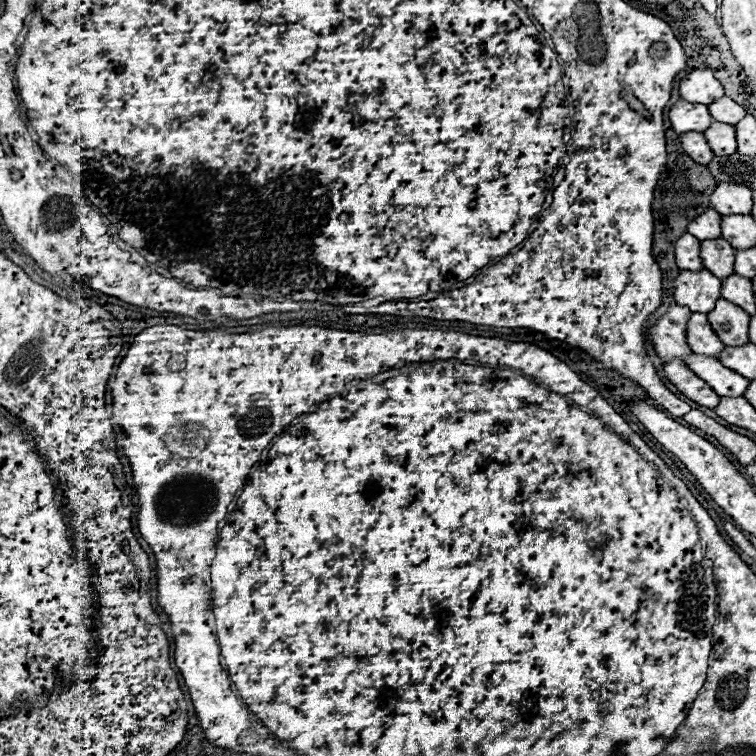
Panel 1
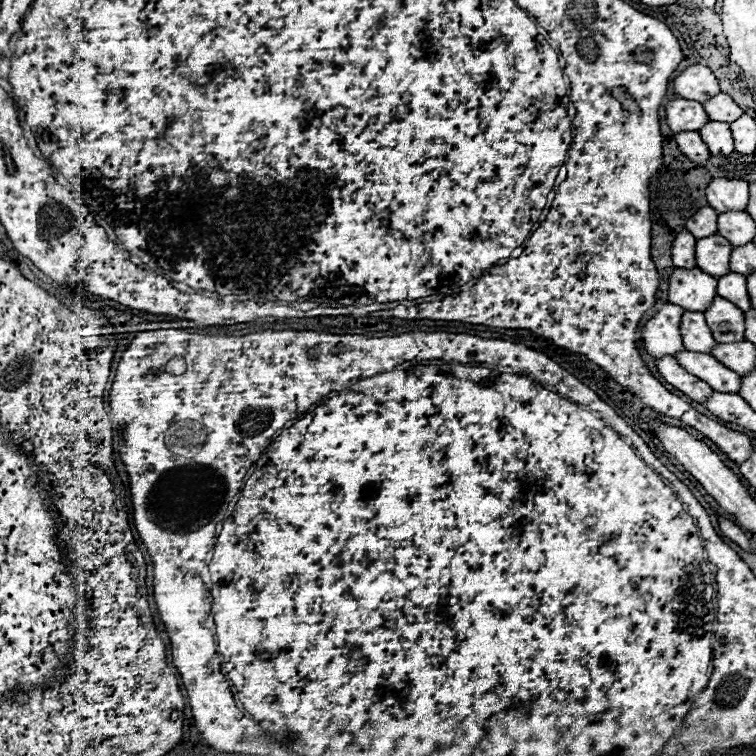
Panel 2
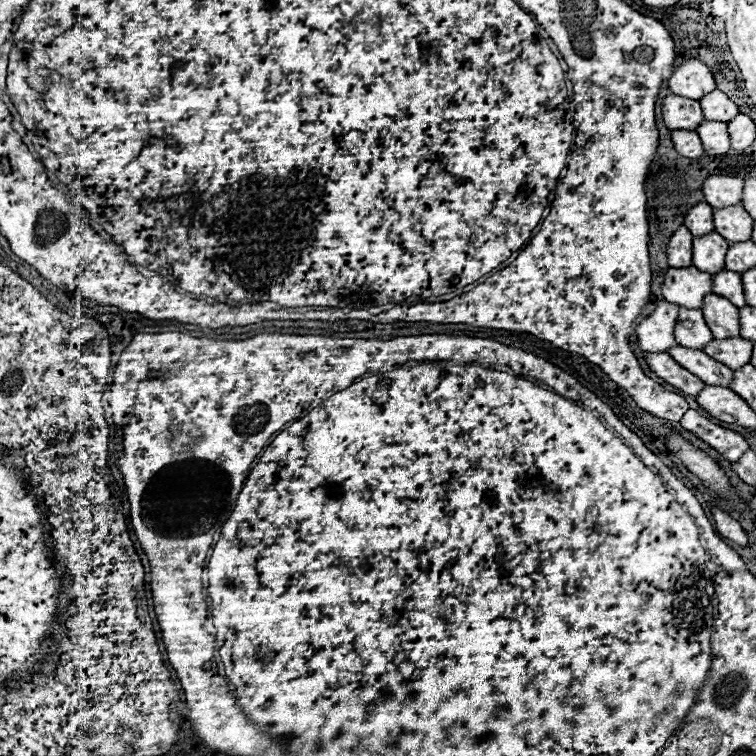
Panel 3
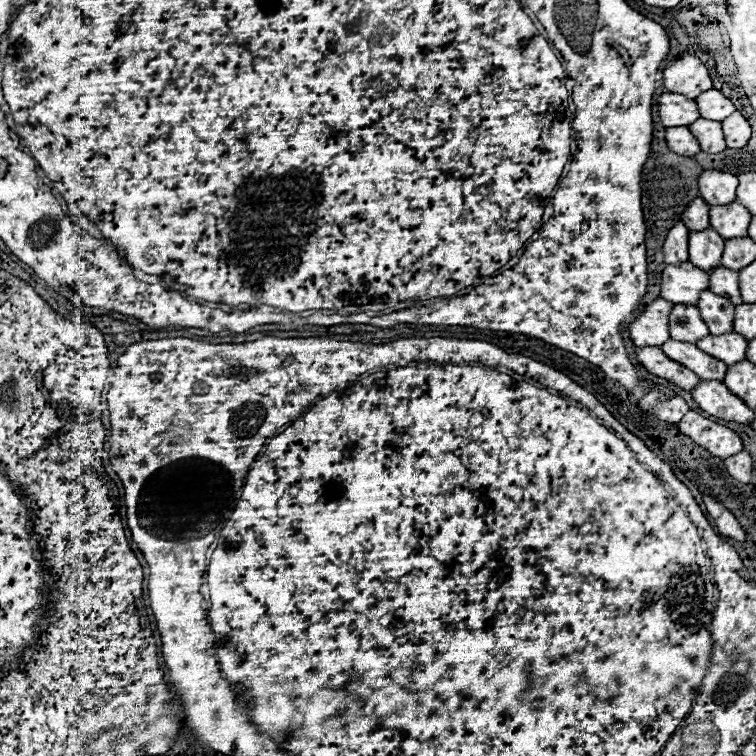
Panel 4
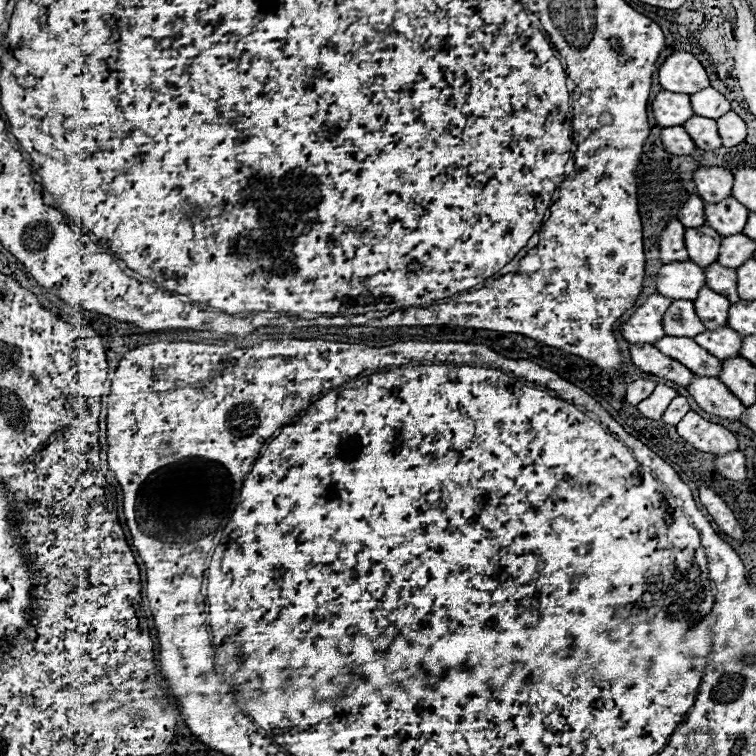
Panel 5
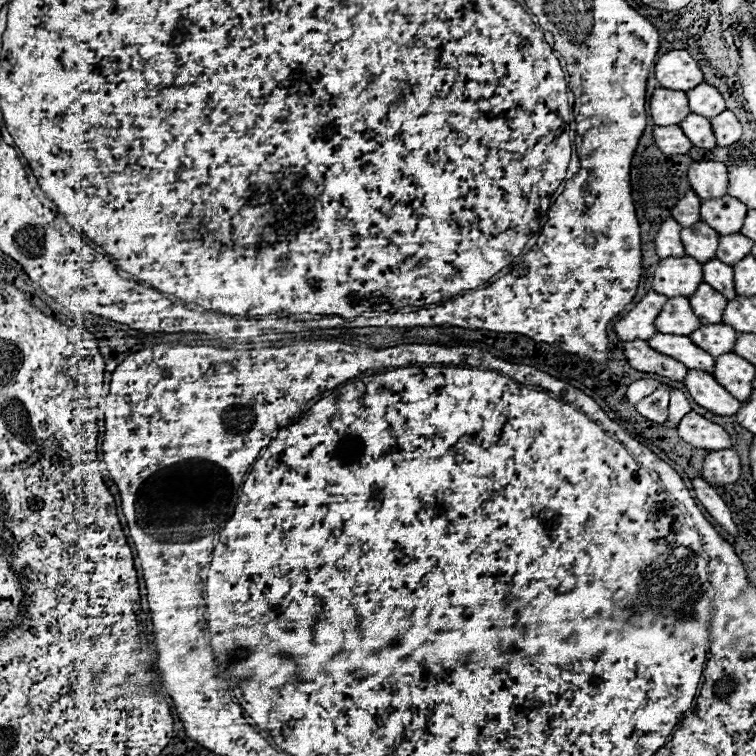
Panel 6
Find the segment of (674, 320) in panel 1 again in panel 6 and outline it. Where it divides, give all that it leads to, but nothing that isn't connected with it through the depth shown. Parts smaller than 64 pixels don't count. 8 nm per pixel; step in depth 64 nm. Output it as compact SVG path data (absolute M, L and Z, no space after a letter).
M650 290L638 304L632 308L620 322L614 324L614 330L620 340L650 340L654 334L658 334L656 318L662 310L662 306L668 302L668 298L662 298L662 294L654 294Z

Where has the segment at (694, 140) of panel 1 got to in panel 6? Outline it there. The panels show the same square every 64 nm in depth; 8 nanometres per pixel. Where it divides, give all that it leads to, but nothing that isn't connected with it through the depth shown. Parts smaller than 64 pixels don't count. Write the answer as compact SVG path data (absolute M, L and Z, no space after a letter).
M656 126L654 128L656 144L666 154L688 154L690 152L690 140L682 134L680 126Z

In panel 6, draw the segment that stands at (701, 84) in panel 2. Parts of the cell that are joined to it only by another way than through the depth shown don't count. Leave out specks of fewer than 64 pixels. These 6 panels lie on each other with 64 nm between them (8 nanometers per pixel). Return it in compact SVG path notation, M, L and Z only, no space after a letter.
M672 50L656 62L656 80L662 88L686 92L704 82L704 74L686 50Z

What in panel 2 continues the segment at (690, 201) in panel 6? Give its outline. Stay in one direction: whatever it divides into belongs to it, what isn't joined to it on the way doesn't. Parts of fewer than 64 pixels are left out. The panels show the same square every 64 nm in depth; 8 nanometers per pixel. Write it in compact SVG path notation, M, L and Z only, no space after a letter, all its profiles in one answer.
M702 206L688 222L686 222L686 230L692 232L696 238L708 238L708 236L714 236L718 234L718 226L716 226L716 220L718 220L718 212L710 206Z

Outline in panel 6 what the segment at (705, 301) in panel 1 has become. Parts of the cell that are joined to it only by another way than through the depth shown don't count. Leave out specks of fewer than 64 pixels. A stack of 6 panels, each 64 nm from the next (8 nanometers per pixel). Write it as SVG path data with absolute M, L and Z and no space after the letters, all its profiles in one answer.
M666 258L660 260L654 272L652 288L668 298L692 296L702 284L702 264L694 258Z

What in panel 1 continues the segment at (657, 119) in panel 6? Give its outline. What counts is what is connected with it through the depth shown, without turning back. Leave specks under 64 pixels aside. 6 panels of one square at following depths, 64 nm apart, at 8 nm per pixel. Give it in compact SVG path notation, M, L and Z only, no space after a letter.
M676 102L670 112L668 118L672 122L672 128L678 134L686 134L686 132L706 132L710 128L710 124L714 122L710 118L710 112L706 110L704 104L690 104L690 102Z

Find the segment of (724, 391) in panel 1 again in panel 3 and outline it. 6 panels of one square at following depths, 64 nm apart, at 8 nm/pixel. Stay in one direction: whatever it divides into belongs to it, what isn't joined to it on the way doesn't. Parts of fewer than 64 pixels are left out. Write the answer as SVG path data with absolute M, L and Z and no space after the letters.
M674 346L670 350L670 356L680 366L684 366L694 376L698 376L704 384L708 384L708 386L718 384L718 386L730 388L730 382L732 382L734 372L728 366L722 366L720 362L714 362L714 358L710 358L702 350L692 350L692 348L686 348L686 346Z

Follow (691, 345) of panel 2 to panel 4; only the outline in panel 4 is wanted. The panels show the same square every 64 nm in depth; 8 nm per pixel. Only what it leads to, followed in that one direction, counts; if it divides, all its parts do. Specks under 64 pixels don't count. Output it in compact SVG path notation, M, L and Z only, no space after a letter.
M674 306L670 314L670 336L674 340L696 344L708 334L708 326L702 322L696 306Z

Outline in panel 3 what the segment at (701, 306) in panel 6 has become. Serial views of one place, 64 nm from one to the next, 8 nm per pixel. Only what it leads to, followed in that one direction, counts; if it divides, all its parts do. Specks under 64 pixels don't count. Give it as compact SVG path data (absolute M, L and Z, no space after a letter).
M708 294L704 298L702 306L704 318L708 328L712 330L716 340L726 340L726 338L738 338L740 330L740 318L738 318L738 308L732 302L726 302L726 298Z

